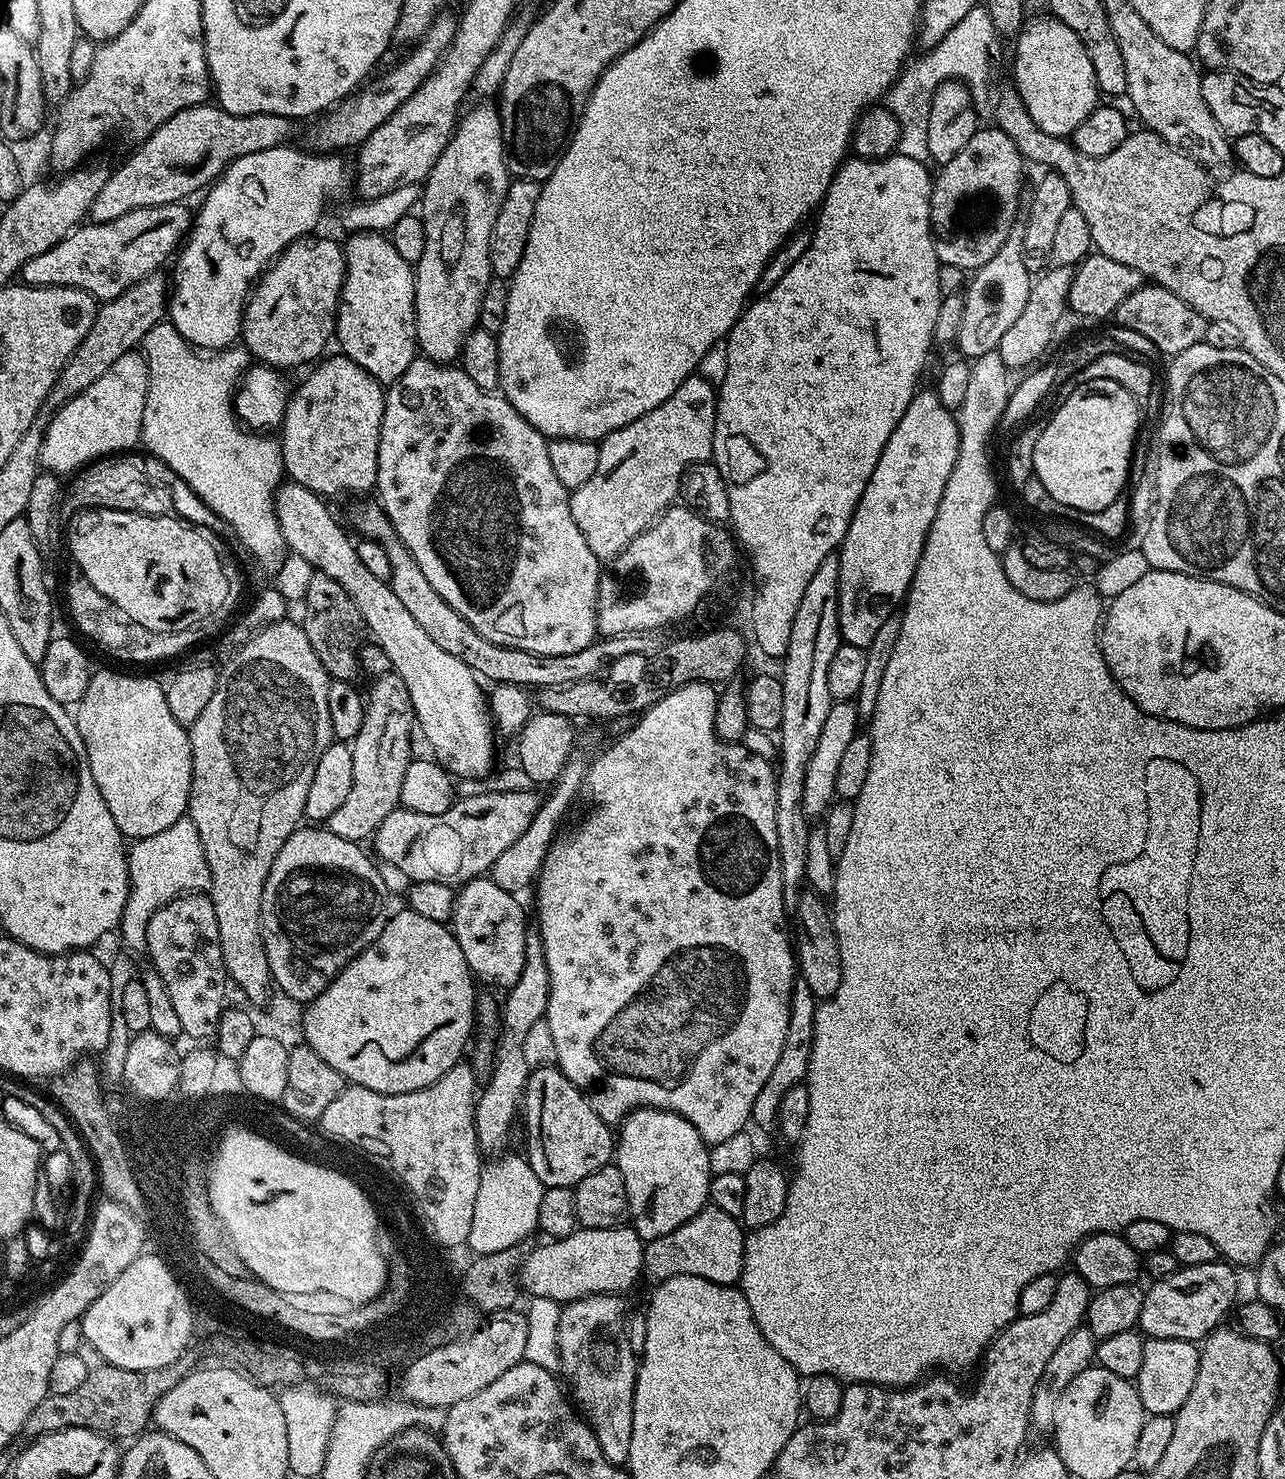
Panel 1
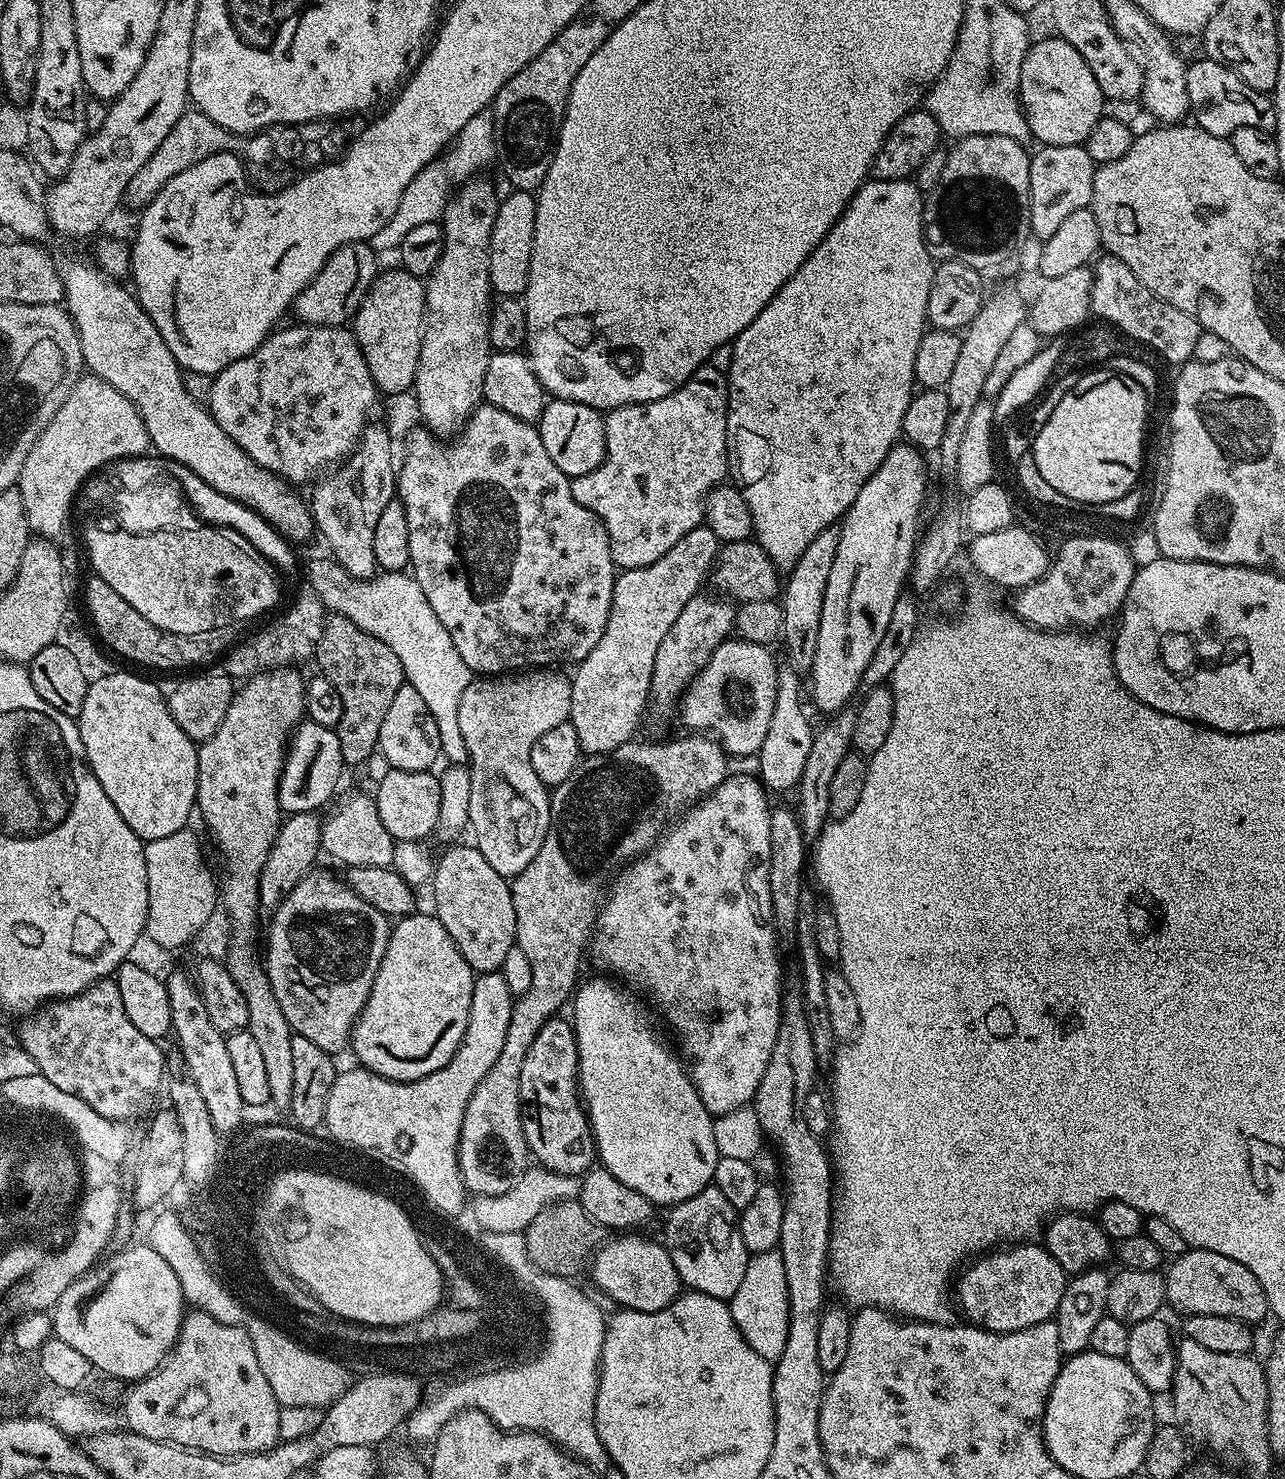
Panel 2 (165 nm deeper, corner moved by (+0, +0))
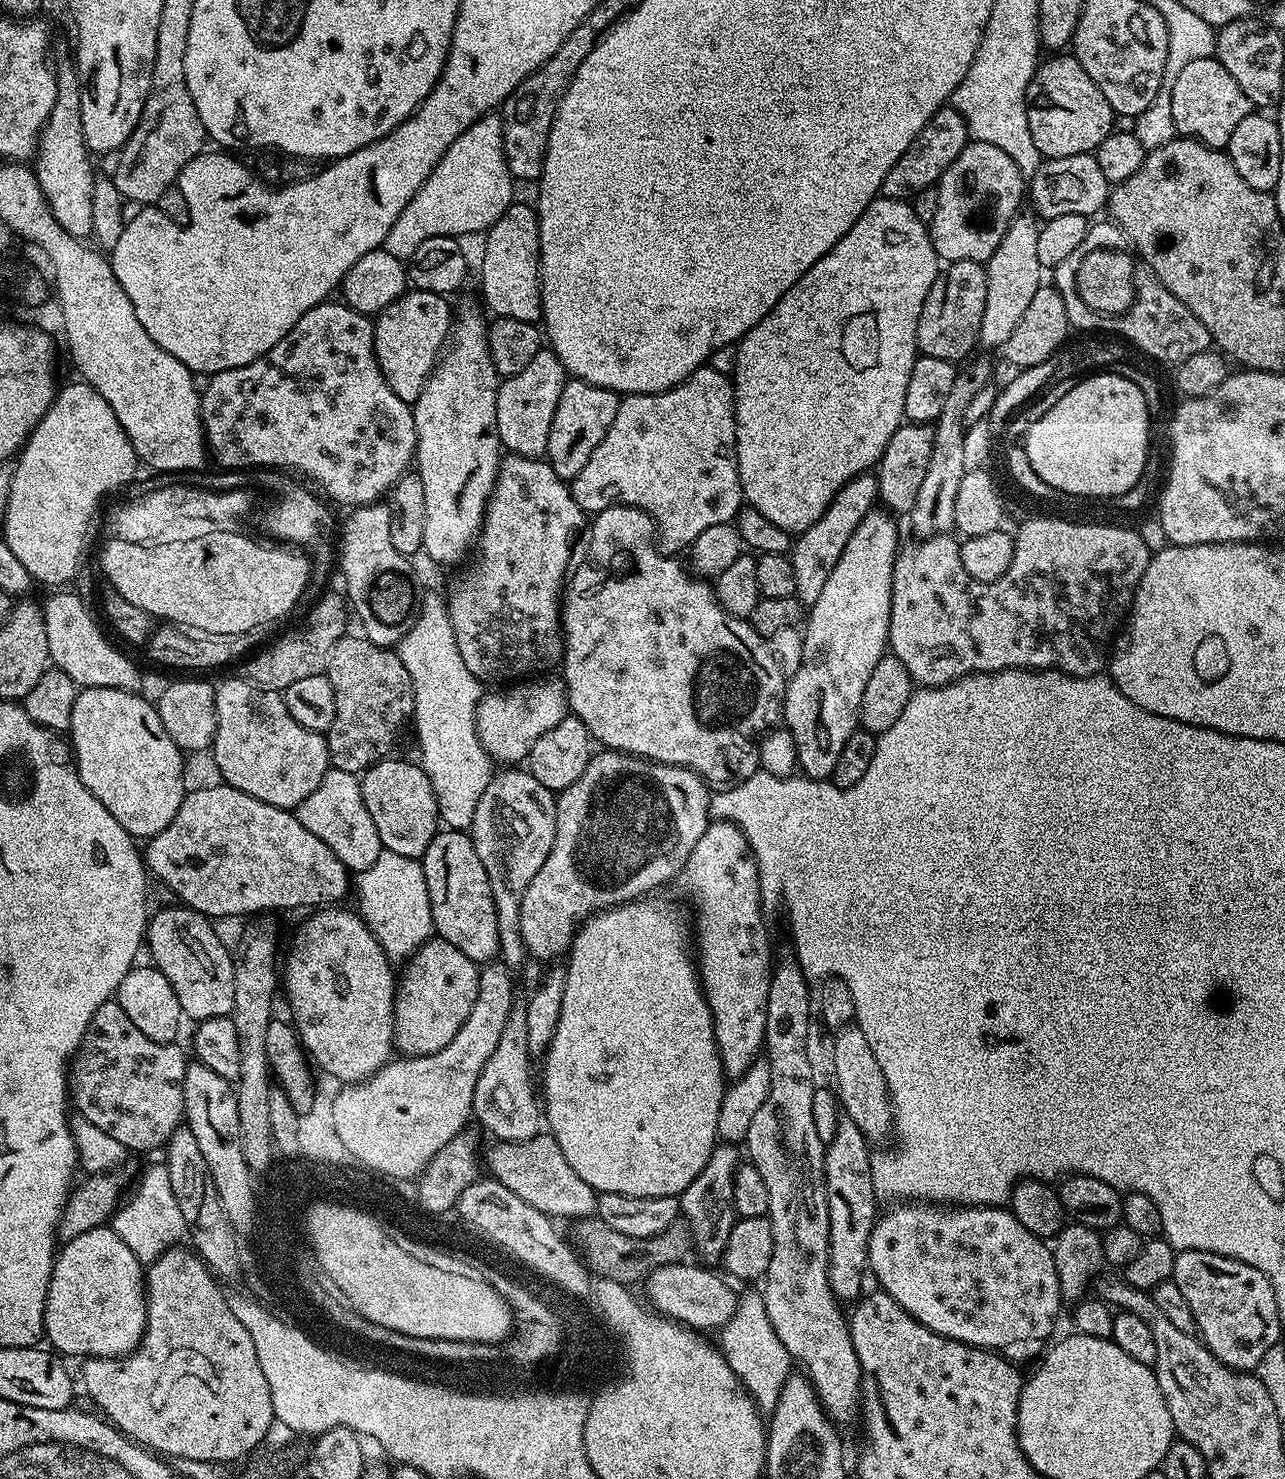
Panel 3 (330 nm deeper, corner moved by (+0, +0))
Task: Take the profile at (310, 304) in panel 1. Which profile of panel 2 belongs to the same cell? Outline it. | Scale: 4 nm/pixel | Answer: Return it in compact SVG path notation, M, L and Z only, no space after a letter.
M368 242L344 244L334 250L318 275L297 294L295 319L302 324L325 324L328 328L347 325L360 309L364 295L372 289L372 283L376 281L376 260L377 253L373 252L371 243Z

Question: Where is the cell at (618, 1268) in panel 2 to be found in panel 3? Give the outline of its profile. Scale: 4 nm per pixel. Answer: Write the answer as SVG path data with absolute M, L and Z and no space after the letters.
M688 1263L667 1264L654 1269L648 1275L646 1287L648 1300L653 1304L651 1307L660 1316L693 1330L705 1330L704 1328L719 1330L734 1314L737 1293L732 1293L733 1285L723 1275L715 1276L708 1268L699 1268L696 1264Z

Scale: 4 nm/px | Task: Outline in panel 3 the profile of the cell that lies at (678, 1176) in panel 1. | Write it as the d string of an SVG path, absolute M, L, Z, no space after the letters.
M656 898L631 900L629 904L617 904L614 908L603 909L580 925L572 938L572 946L567 953L566 986L562 994L562 1014L554 1038L543 1053L544 1096L542 1092L542 1112L546 1117L547 1131L562 1146L566 1162L574 1166L574 1174L595 1188L597 1193L613 1192L627 1196L675 1196L702 1174L702 1166L710 1158L718 1143L716 1127L718 1110L722 1106L726 1073L720 1062L720 1051L716 1049L716 1035L712 1025L712 1012L702 991L700 973L694 963L694 956L688 953L688 932L680 921L680 916L668 904Z

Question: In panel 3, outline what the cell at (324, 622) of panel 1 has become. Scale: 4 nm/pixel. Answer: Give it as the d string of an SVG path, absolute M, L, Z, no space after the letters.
M346 634L341 640L334 642L334 650L330 650L326 675L334 686L336 717L326 733L326 739L331 767L363 774L391 753L388 751L395 746L396 735L403 730L407 720L409 723L413 719L416 710L416 687L412 685L410 670L406 670L399 651L378 646L363 634L352 635Z

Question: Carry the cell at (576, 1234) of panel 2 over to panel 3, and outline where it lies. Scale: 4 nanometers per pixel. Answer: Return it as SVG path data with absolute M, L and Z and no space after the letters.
M585 1218L575 1221L576 1244L579 1255L597 1277L613 1279L625 1286L633 1286L647 1281L648 1275L656 1268L667 1264L678 1264L685 1259L687 1252L693 1251L692 1232L683 1219L677 1218L673 1224L666 1226L662 1234L654 1234L650 1238L630 1238L626 1234L618 1234L618 1230L610 1230L599 1218Z

